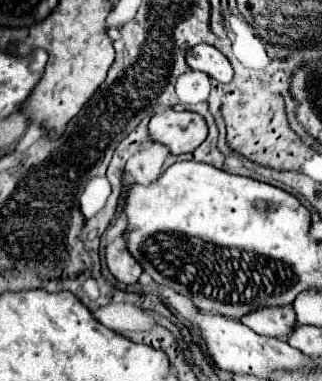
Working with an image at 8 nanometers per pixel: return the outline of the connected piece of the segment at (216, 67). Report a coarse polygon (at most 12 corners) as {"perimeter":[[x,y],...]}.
{"perimeter":[[213,46],[187,52],[191,70],[231,82],[231,62]]}

